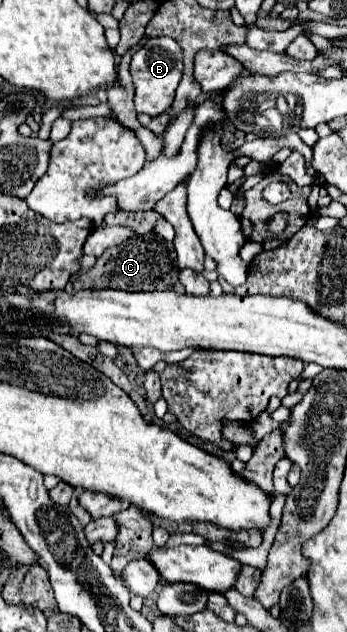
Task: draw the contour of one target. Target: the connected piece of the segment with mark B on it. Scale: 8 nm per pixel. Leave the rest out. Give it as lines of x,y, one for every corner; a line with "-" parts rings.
155,37
147,39
143,47
139,47
131,59
131,77
135,85
135,111
145,115
161,115
165,109
171,107
175,99
175,89
181,81
183,73
183,51
177,45
177,41
171,41
171,37

